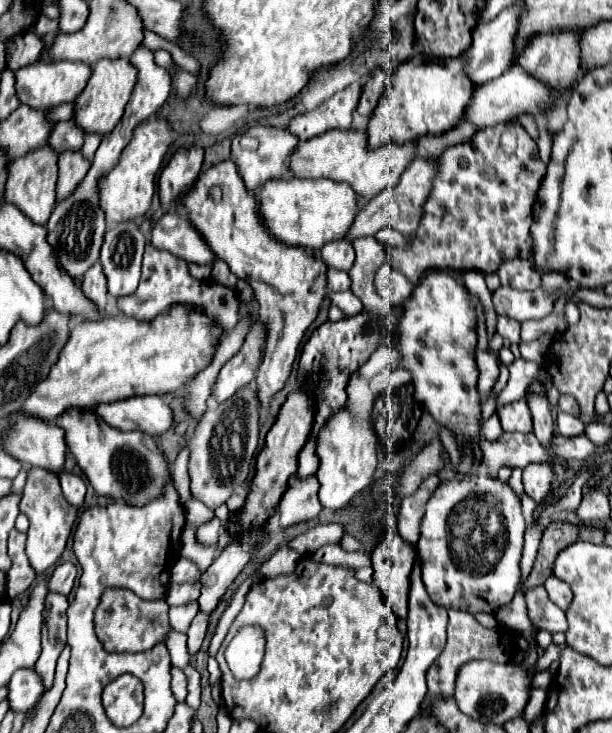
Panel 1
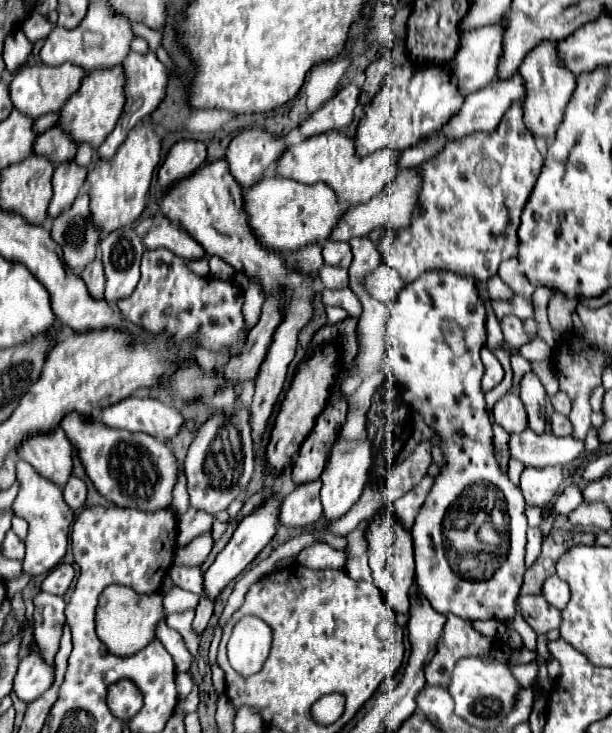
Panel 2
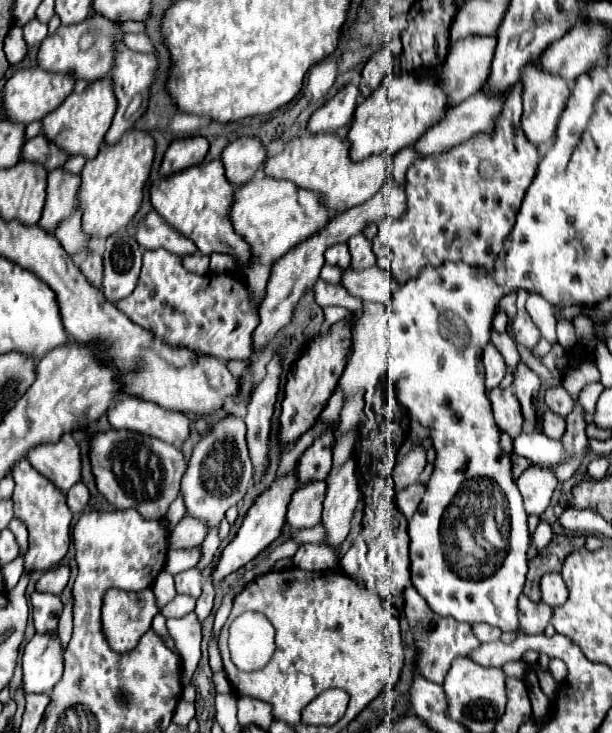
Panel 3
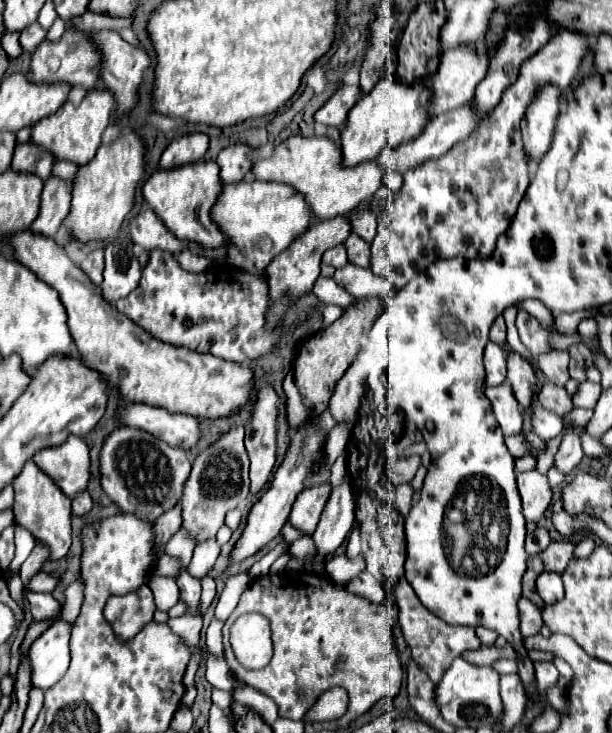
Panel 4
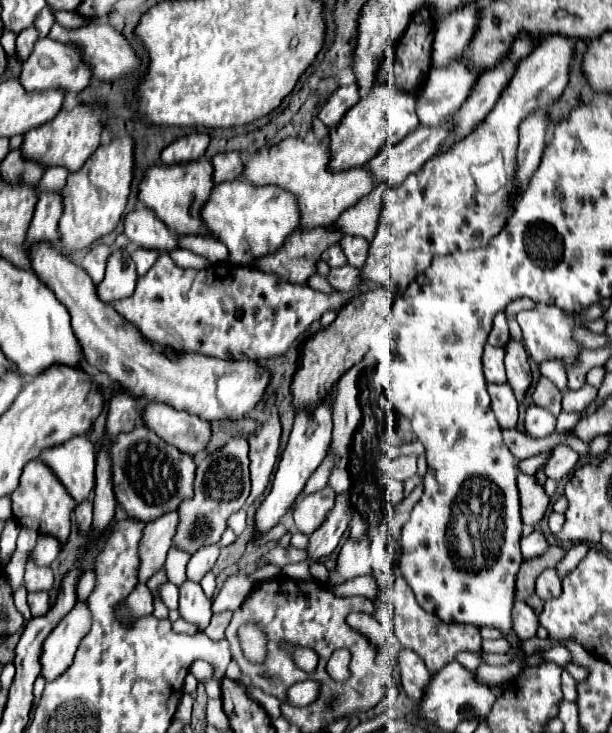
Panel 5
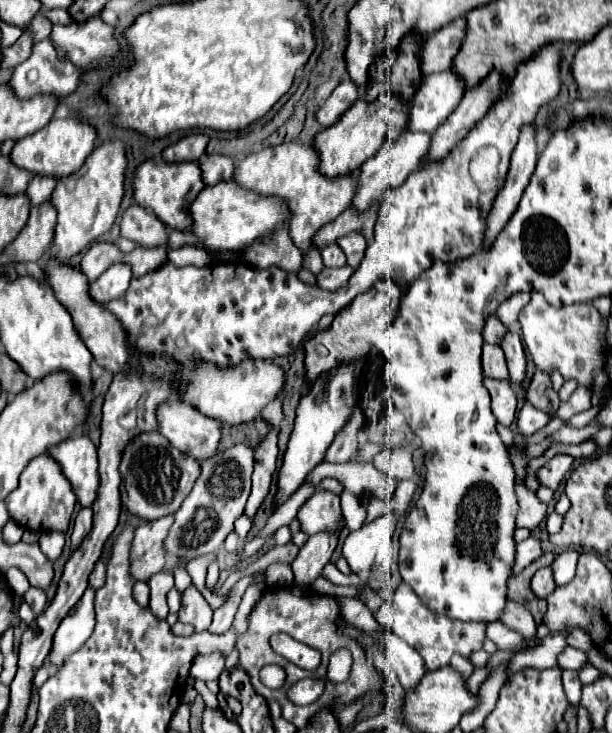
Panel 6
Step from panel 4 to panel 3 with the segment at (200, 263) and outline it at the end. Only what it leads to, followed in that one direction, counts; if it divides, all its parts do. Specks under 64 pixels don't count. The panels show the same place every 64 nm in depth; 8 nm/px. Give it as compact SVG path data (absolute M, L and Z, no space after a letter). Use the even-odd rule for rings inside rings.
M194 252L194 254L182 258L184 268L188 272L194 272L194 274L206 274L208 272L208 262L210 262L210 256L204 256L200 252Z

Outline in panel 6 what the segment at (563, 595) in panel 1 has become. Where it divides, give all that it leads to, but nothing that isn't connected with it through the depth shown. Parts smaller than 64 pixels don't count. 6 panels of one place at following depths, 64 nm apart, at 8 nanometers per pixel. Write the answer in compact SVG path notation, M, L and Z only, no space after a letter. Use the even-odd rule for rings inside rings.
M550 566L540 568L540 570L532 576L532 580L530 580L530 588L532 588L532 592L534 592L538 598L548 598L548 596L554 592L556 584L554 584Z

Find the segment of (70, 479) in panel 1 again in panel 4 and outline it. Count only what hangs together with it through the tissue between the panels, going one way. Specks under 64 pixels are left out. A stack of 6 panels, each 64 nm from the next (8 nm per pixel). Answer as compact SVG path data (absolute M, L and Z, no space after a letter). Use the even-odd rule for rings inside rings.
M80 492L74 500L72 500L72 512L74 516L84 516L92 510L92 498L88 492Z

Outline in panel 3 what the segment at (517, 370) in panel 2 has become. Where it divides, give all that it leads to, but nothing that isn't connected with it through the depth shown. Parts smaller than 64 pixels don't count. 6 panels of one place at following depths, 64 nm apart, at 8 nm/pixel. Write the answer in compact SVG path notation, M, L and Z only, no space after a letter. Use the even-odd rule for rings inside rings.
M492 329L491 342L500 350L500 354L504 356L504 360L508 366L516 366L520 362L520 356L518 356L518 350L516 350L516 344L510 340L510 336L505 333L498 333Z

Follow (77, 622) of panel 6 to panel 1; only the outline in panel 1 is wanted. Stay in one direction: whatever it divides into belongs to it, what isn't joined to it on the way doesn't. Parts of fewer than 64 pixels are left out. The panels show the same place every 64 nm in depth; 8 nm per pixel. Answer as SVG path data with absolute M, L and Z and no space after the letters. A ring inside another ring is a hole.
M20 668L16 670L16 676L12 676L10 680L10 694L8 694L8 702L10 702L10 710L30 710L40 696L44 694L44 684L40 674L34 668Z

